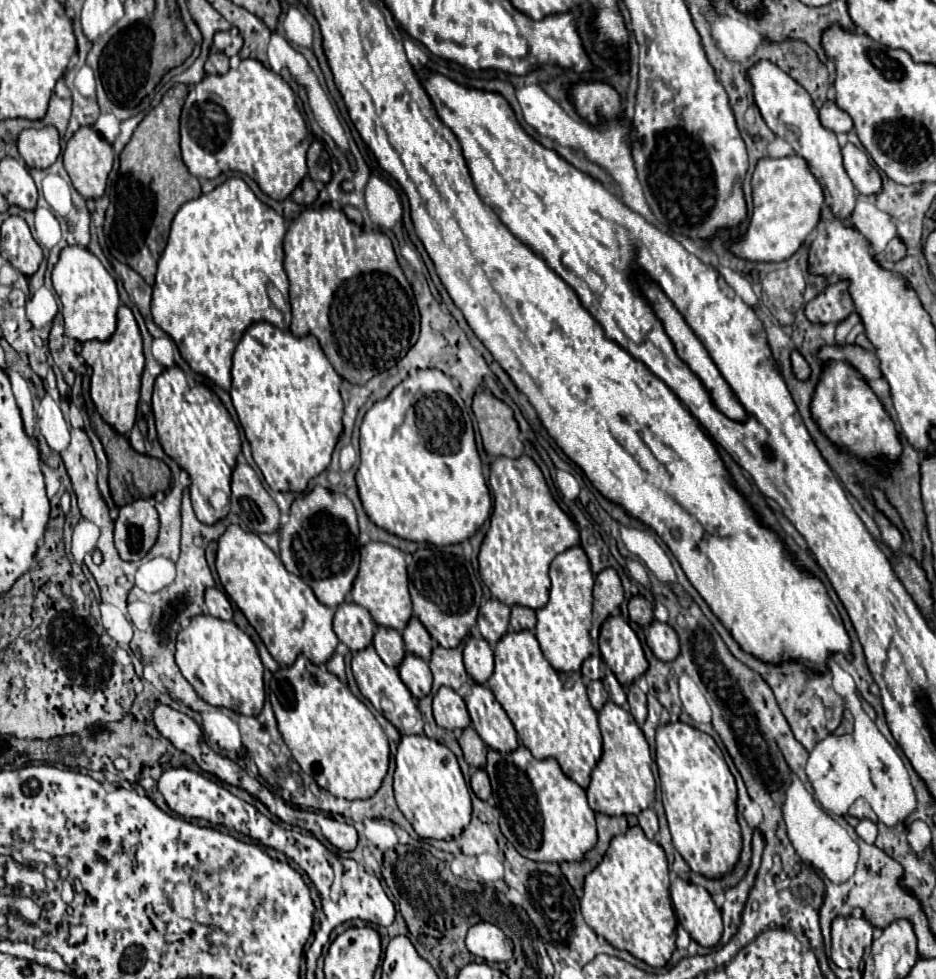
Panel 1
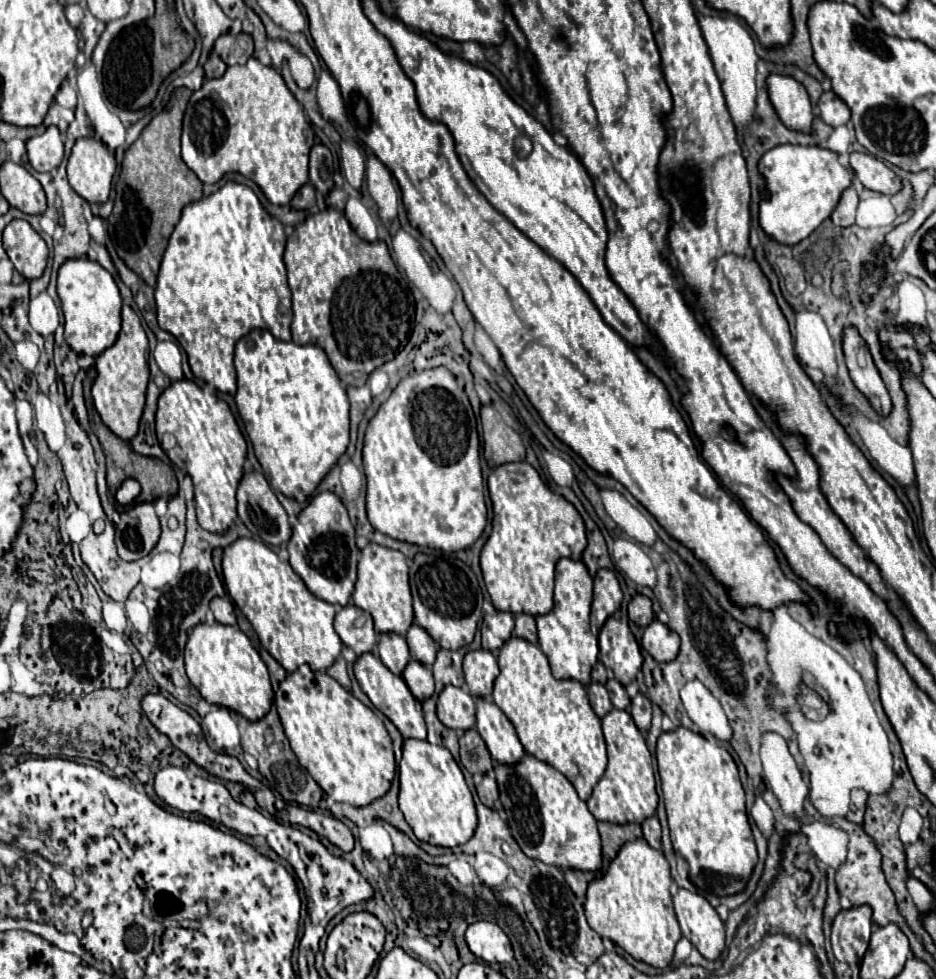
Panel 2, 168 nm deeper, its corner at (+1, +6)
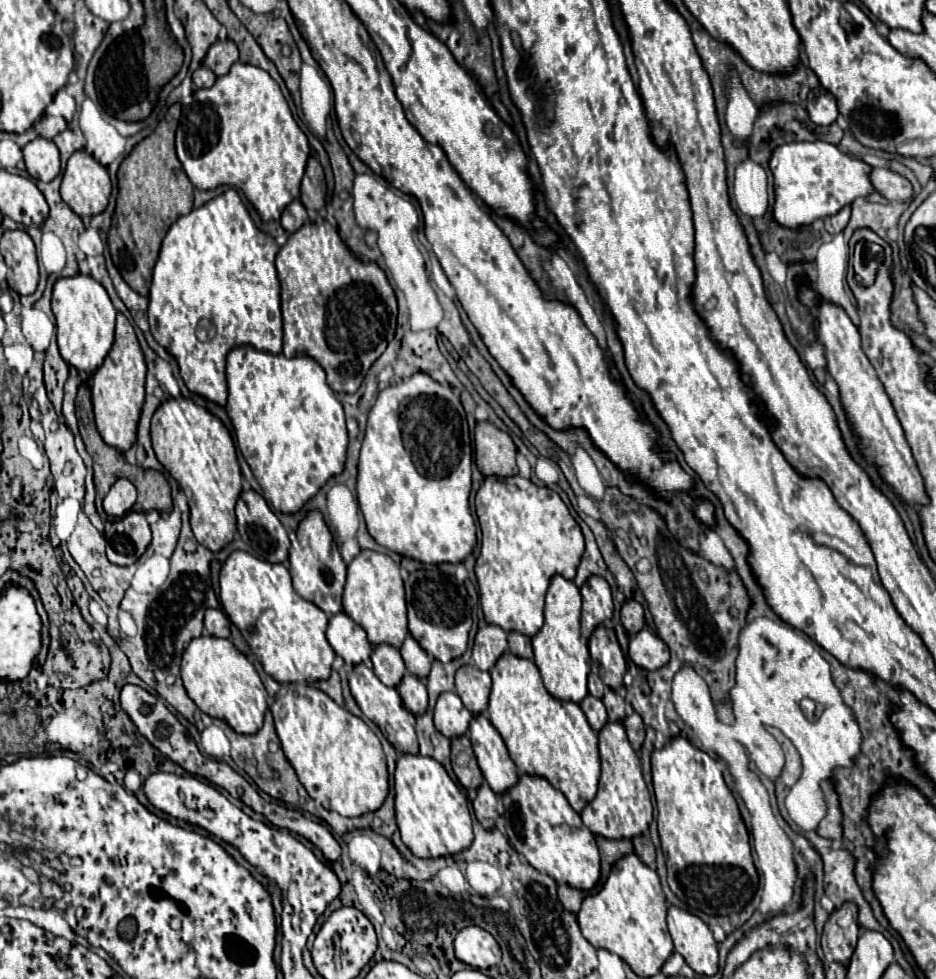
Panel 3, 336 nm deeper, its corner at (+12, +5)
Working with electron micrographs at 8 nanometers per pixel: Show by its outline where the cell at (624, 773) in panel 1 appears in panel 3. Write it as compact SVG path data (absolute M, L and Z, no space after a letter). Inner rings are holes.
M606 723L602 733L598 733L598 739L600 739L602 777L594 801L588 803L586 809L582 811L582 821L594 835L602 835L606 839L638 837L648 829L650 821L653 820L652 801L642 777L640 759L626 737L622 723Z

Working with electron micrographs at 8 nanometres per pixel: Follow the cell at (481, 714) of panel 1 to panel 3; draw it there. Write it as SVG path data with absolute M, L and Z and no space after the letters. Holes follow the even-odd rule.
M476 715L472 719L470 741L486 783L496 795L504 795L510 787L516 785L518 771L500 733L494 729L486 715Z

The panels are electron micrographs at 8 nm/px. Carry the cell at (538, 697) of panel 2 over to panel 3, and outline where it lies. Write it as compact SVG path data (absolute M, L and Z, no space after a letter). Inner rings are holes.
M504 653L490 669L492 693L488 719L502 735L508 753L520 775L544 777L552 787L564 793L576 813L594 799L600 779L598 735L590 729L580 705L554 699L542 685L534 661Z

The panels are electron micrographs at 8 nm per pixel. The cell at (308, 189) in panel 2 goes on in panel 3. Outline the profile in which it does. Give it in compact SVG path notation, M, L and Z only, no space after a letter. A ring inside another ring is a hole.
M296 199L296 201L292 201L292 203L284 209L280 223L282 223L282 227L284 227L286 233L294 233L294 231L298 231L298 229L306 223L306 219L308 219L306 209L304 209L304 205Z

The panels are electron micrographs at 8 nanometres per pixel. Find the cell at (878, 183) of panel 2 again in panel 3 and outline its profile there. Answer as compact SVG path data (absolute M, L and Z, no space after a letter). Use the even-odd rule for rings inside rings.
M874 169L872 175L872 185L876 187L878 193L882 193L888 201L898 201L898 203L904 203L904 201L912 201L914 197L914 191L912 191L912 183L890 171L890 169Z

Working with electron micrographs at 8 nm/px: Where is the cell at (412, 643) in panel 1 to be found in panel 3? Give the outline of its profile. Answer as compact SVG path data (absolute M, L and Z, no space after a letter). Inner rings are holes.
M410 635L406 637L400 653L402 653L402 659L404 659L404 663L406 663L406 669L408 669L414 677L418 677L418 679L426 679L426 677L428 677L432 659L430 659L430 655L428 655Z

